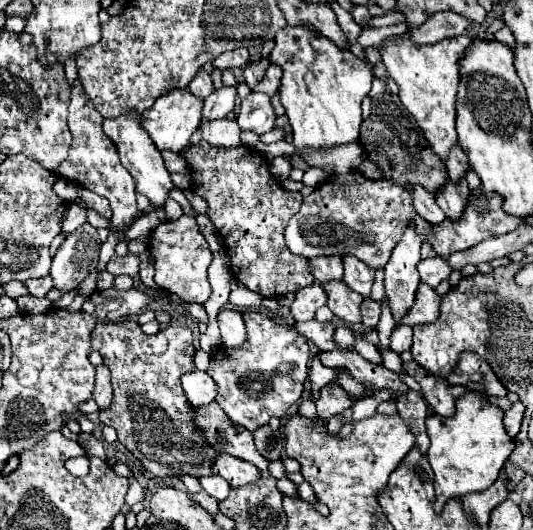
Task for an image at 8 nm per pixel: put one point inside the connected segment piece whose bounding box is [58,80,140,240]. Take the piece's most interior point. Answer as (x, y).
(93, 163)

